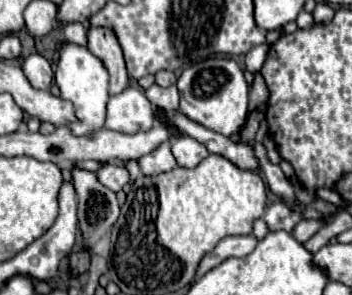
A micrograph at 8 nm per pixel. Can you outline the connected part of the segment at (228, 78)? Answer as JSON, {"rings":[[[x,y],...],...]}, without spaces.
{"rings":[[[215,57],[187,67],[177,79],[177,89],[181,95],[179,111],[185,113],[189,119],[201,123],[203,127],[213,129],[225,137],[237,133],[247,117],[249,87],[243,77],[243,71],[233,59]]]}

